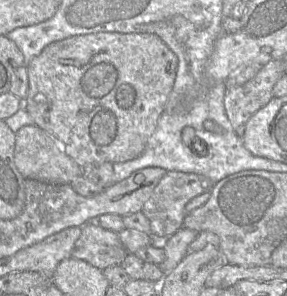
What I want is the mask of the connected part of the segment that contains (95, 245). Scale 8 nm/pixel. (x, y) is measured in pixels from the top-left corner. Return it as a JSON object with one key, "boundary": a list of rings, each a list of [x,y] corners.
{"boundary":[[[89,223],[81,227],[81,229],[81,235],[71,251],[72,258],[84,260],[100,270],[104,270],[110,266],[118,266],[123,262],[128,253],[117,232]]]}

